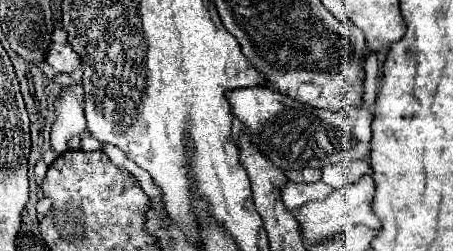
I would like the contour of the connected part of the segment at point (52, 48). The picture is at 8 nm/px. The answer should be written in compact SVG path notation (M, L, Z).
M49 45L49 55L45 55L45 63L53 67L57 73L79 73L81 71L81 59L71 49L71 45Z

